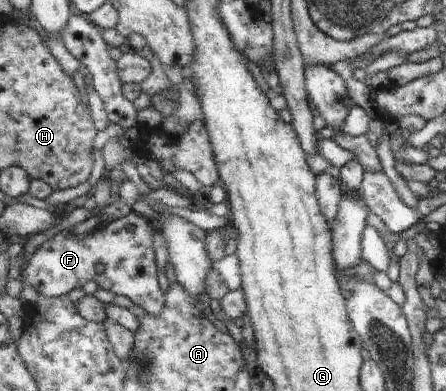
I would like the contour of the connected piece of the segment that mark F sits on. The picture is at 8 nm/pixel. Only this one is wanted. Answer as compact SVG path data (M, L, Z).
M130 212L92 232L74 234L74 228L62 230L45 241L32 254L19 254L19 270L22 278L46 298L69 296L88 282L95 282L98 288L130 298L146 313L162 314L166 294L158 282L158 266L154 252L155 224L141 214Z

